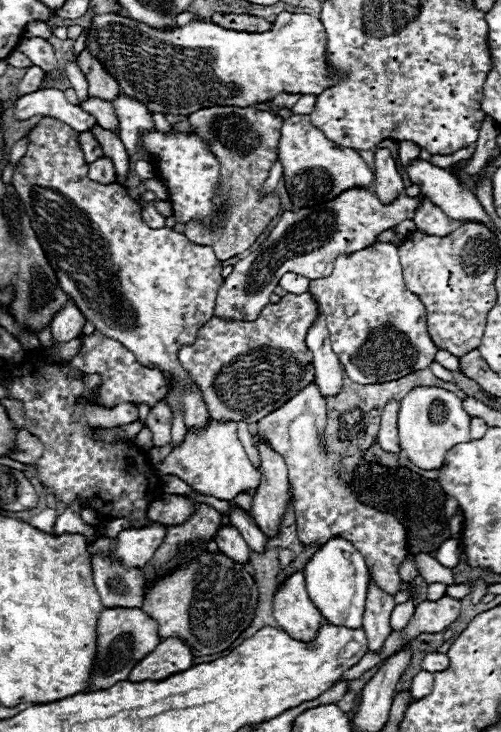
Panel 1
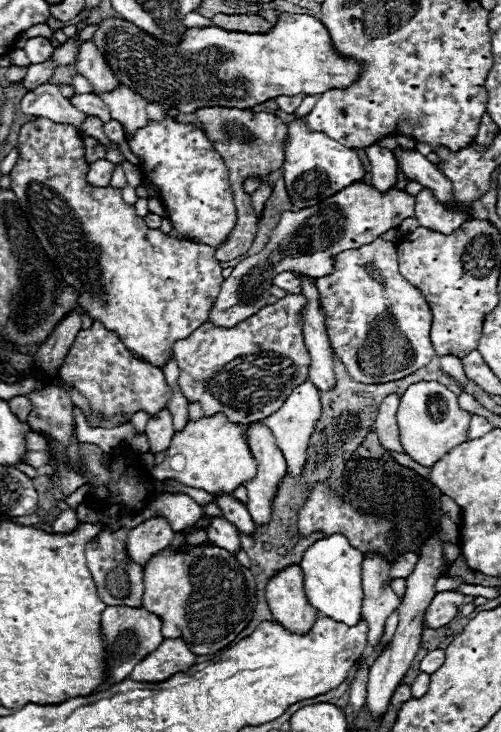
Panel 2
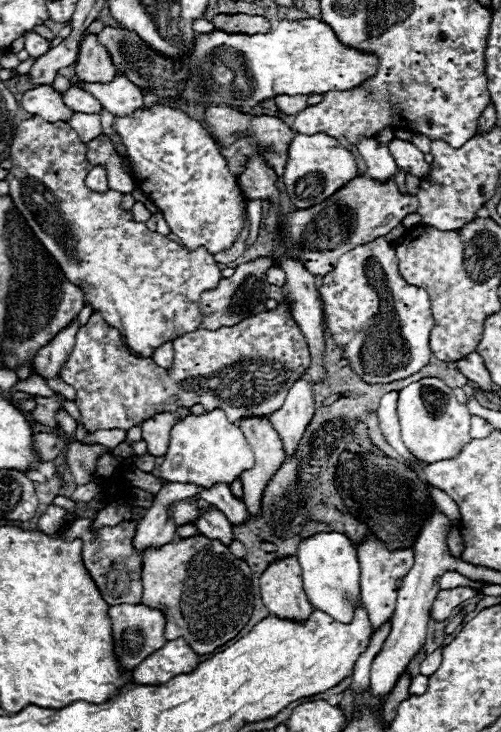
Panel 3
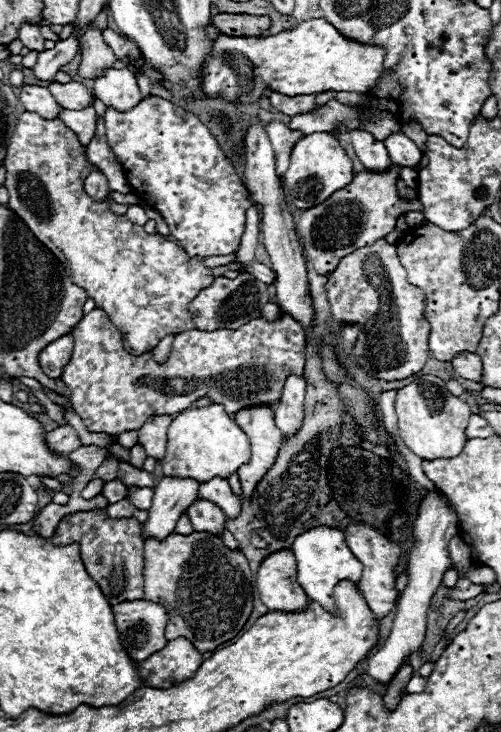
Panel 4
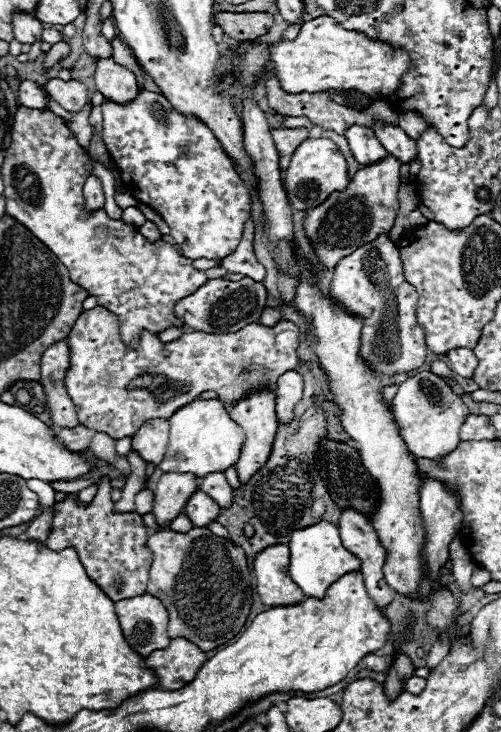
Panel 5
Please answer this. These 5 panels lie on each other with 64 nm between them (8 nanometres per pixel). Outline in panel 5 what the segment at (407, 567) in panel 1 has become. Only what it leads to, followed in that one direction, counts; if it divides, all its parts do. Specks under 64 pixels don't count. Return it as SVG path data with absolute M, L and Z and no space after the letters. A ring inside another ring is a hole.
M348 508L342 510L340 520L338 520L338 532L342 544L360 558L362 562L362 576L364 576L364 586L370 594L370 598L380 606L386 608L392 598L394 590L384 582L382 566L384 566L384 548L378 542L378 536L374 528L370 528L370 522L364 514Z

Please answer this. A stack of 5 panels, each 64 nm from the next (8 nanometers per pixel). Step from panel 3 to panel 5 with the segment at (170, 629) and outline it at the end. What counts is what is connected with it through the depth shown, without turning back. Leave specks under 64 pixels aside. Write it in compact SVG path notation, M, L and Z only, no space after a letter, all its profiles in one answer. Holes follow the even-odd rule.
M192 528L188 532L174 532L174 530L160 530L148 538L148 548L152 550L152 564L148 570L148 586L146 592L158 596L168 610L170 624L168 636L170 638L186 638L194 642L204 652L218 648L232 640L242 626L252 608L252 594L254 594L254 576L248 568L246 554L240 546L232 540L214 536L208 528Z

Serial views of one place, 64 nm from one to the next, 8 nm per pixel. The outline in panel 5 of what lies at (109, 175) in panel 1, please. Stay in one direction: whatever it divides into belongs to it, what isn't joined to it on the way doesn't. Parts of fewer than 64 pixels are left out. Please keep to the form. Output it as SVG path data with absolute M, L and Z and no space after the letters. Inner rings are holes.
M88 176L84 182L84 210L86 212L96 212L104 206L104 194L102 194L102 186L94 176Z

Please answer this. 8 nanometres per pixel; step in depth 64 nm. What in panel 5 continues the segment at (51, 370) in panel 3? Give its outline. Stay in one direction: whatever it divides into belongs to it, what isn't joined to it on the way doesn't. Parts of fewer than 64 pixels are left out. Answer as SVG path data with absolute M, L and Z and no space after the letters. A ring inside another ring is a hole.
M66 340L52 344L42 354L42 378L38 380L46 394L46 408L50 414L50 420L58 428L74 428L74 424L80 424L74 412L74 404L68 396L64 378L66 370L70 366L70 352L66 346Z

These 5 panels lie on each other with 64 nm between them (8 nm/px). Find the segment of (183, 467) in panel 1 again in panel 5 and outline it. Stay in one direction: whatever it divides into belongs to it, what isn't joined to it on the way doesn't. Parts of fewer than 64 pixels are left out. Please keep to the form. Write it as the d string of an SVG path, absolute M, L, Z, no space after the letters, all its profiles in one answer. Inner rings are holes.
M196 398L182 408L178 408L170 418L170 438L164 460L160 462L162 472L192 472L202 478L210 472L224 472L232 464L236 464L240 456L240 448L244 442L242 428L230 418L226 406L220 400L202 400Z

